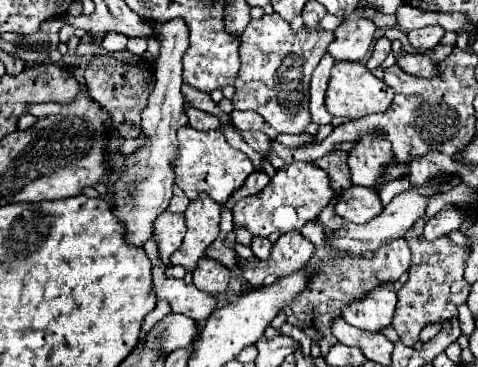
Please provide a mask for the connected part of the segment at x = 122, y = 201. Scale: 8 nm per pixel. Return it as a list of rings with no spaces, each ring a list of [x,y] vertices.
[[[182,18],[168,22],[156,22],[160,54],[154,60],[154,90],[148,98],[148,106],[142,110],[142,132],[150,138],[142,150],[130,154],[122,166],[122,174],[114,182],[114,214],[126,224],[126,240],[132,246],[144,246],[152,236],[152,222],[168,208],[174,184],[174,160],[178,158],[178,128],[188,124],[182,98],[182,56],[190,44],[188,26]]]

